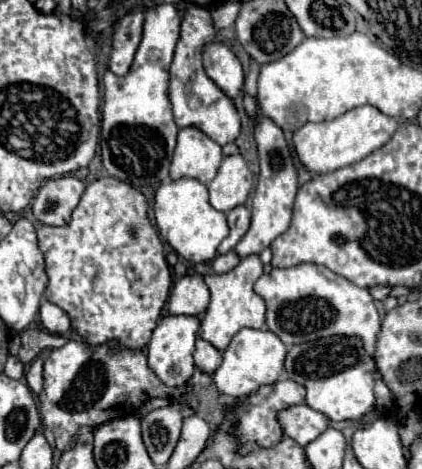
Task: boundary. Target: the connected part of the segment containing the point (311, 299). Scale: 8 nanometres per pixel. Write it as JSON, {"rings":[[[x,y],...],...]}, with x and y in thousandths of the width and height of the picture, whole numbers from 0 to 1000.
{"rings":[[[716,561],[687,574],[645,574],[645,582],[621,586],[607,599],[602,616],[630,642],[635,701],[654,710],[673,736],[815,714],[858,723],[867,753],[882,761],[905,684],[872,616],[844,612],[834,599],[787,582],[777,569],[744,561]]]}

